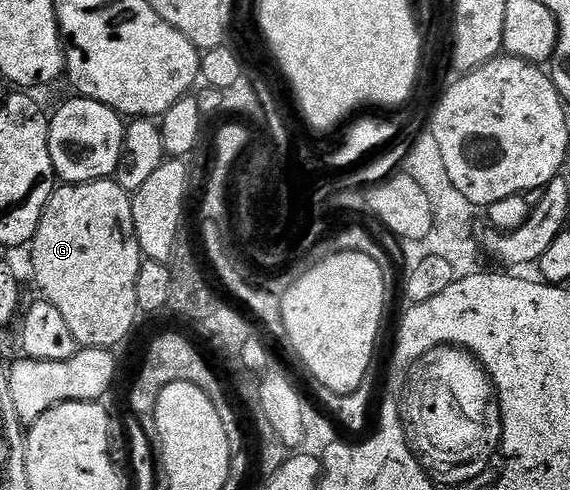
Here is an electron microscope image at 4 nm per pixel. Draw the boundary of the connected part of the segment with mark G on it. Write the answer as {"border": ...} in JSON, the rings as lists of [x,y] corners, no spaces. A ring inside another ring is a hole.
{"border":[[[106,179],[104,181],[88,181],[82,185],[62,184],[53,190],[53,198],[47,203],[43,219],[35,231],[31,242],[34,257],[34,277],[36,287],[41,288],[40,296],[59,310],[59,315],[63,315],[63,320],[67,322],[67,327],[71,327],[71,335],[75,335],[78,346],[91,349],[112,350],[113,345],[117,345],[133,329],[133,324],[139,318],[137,307],[137,284],[139,283],[139,271],[143,264],[143,254],[137,236],[135,235],[135,223],[133,222],[133,198],[123,187],[119,187],[116,179]]]}

